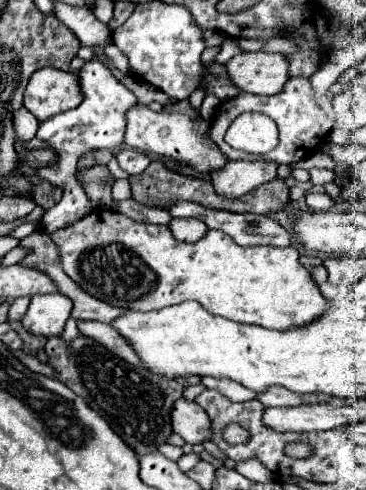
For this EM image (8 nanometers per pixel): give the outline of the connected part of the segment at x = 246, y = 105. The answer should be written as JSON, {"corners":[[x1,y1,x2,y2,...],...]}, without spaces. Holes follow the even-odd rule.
{"corners":[[297,78,297,80,287,80,285,88,273,96,253,96,253,94,243,92,237,98,221,102,221,106,215,110,215,118,211,122,211,140,221,148,221,152,225,152,225,156,229,156,229,160,265,160,265,162,277,162,277,164,291,164,291,162,297,162,297,160,303,160,303,158,315,154,321,148,321,144,327,140,331,126,333,126,333,122,325,116,325,112,315,102,315,92,313,92,309,80],[243,112,261,112,261,114,271,116,277,122,279,146,271,152,271,156,255,156,255,154,247,154,241,150,233,150,223,140,229,124]]}

